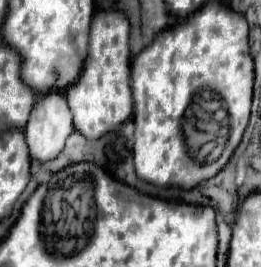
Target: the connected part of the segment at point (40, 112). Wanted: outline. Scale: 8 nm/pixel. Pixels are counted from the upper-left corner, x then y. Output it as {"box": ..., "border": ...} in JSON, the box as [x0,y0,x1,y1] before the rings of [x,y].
{"box":[26,93,74,161],"border":[[[62,93],[36,95],[36,103],[26,125],[30,157],[38,161],[54,159],[72,131],[74,125],[66,97]]]}

